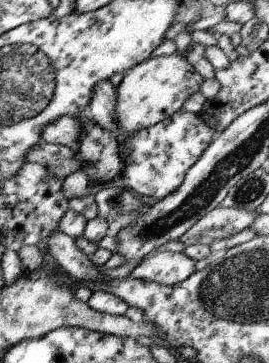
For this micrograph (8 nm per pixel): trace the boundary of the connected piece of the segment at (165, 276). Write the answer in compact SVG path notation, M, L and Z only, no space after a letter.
M162 250L133 267L128 276L156 282L162 285L176 285L194 272L194 261L184 252Z

